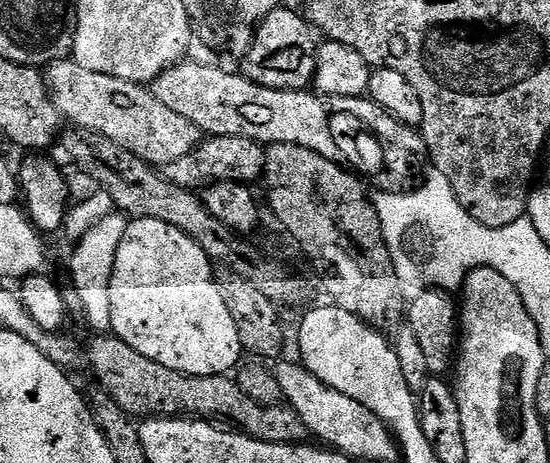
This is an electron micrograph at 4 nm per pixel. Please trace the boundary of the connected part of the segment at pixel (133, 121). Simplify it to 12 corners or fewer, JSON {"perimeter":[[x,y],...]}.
{"perimeter":[[47,65],[50,101],[75,129],[151,166],[203,139],[149,87]]}

